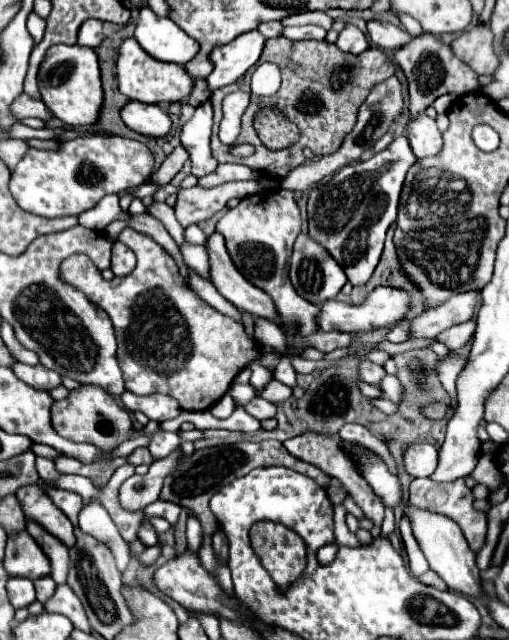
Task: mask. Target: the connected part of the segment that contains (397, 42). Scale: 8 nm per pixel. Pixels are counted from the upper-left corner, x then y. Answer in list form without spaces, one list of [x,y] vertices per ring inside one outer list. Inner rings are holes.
[[[371,20],[367,22],[367,30],[369,30],[369,38],[373,40],[373,44],[385,52],[395,52],[411,42],[411,36],[405,30],[389,22]]]

